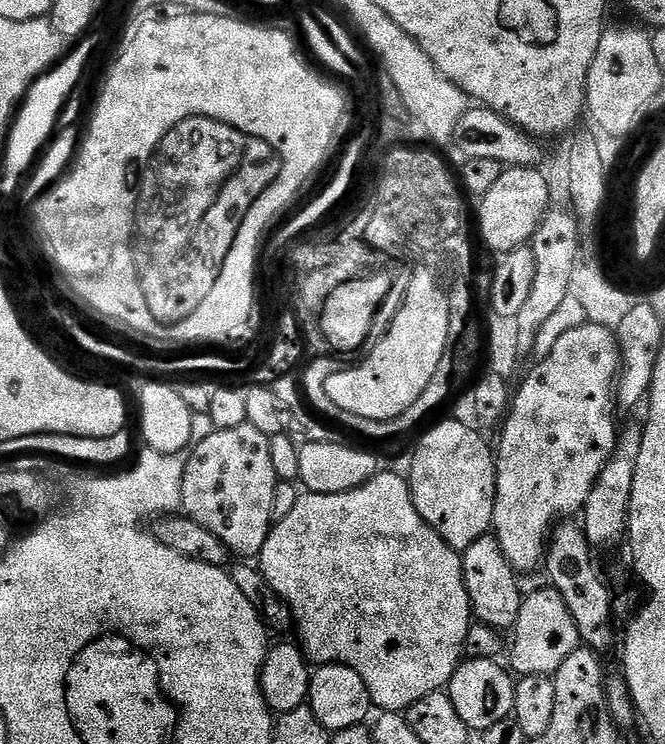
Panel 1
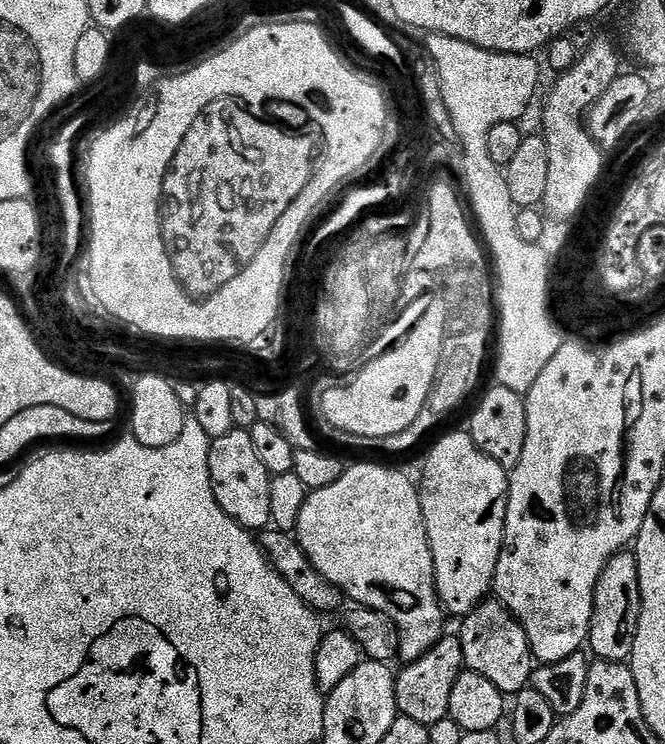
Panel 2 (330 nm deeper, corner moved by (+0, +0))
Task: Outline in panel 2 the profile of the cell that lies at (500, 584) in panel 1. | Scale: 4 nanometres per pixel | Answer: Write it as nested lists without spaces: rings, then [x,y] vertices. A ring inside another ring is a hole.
[[[486,598],[459,624],[458,638],[462,642],[467,671],[482,674],[482,678],[494,682],[494,686],[498,686],[498,690],[505,694],[521,692],[531,685],[534,671],[532,647],[526,630],[505,604],[495,598]]]

